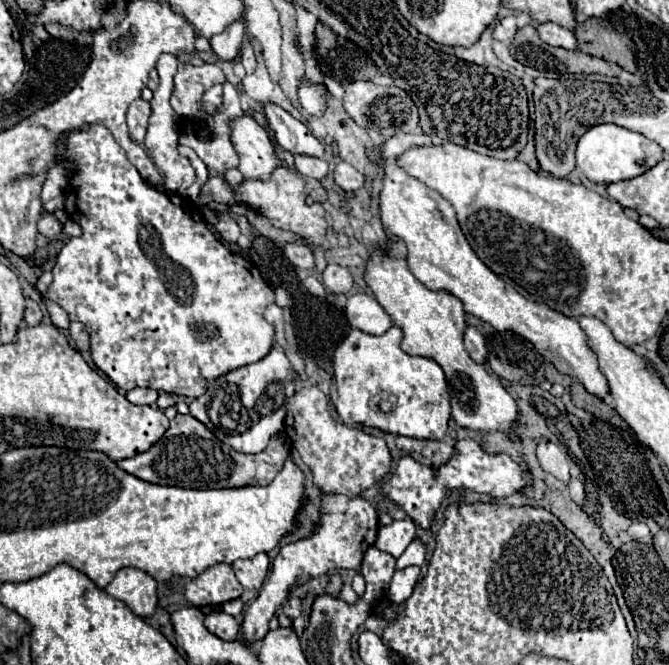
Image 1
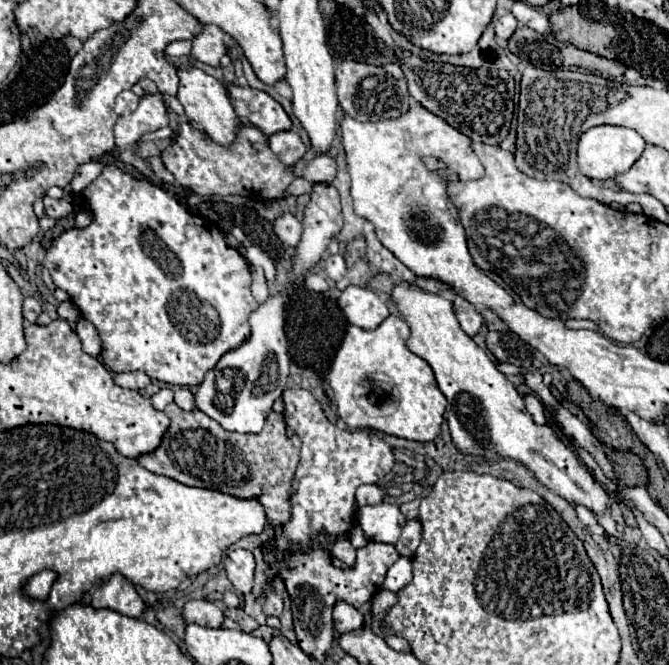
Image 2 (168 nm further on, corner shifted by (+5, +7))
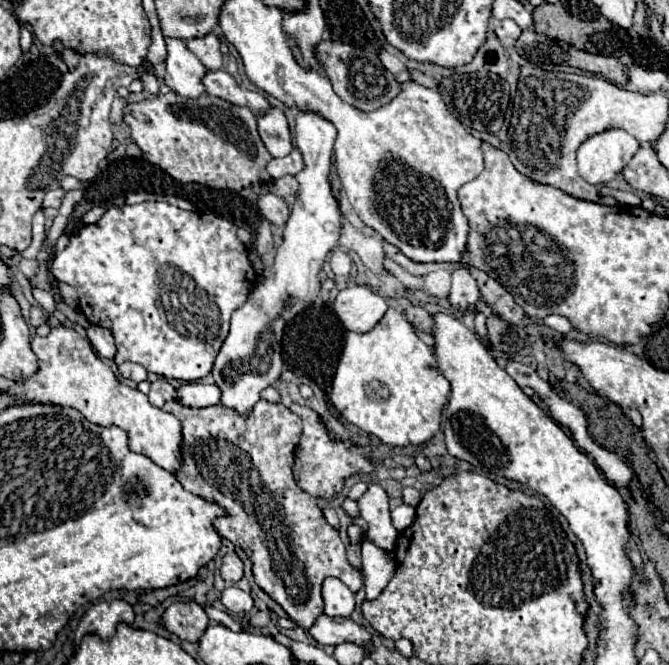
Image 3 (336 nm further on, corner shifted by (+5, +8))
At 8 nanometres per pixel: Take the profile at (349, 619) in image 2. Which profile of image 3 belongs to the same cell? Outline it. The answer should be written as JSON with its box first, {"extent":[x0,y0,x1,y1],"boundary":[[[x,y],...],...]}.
{"extent":[322,578,354,618],"boundary":[[[326,578],[322,584],[326,616],[348,618],[354,612],[354,594],[338,578]]]}

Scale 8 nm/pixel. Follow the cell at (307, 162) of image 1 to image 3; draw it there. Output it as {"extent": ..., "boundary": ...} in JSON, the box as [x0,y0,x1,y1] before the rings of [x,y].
{"extent":[258,108,294,158],"boundary":[[[270,108],[270,112],[266,112],[262,118],[258,118],[258,132],[260,132],[260,138],[266,144],[268,152],[274,158],[288,156],[294,150],[292,138],[290,138],[290,128],[288,128],[286,116],[282,110]]]}

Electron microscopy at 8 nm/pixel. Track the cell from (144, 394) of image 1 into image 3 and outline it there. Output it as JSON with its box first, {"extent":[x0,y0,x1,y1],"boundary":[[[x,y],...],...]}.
{"extent":[118,362,146,382],"boundary":[[[124,362],[118,366],[118,372],[126,378],[126,380],[132,380],[132,382],[142,382],[146,380],[146,370],[140,366],[140,364],[134,364],[134,362]]]}

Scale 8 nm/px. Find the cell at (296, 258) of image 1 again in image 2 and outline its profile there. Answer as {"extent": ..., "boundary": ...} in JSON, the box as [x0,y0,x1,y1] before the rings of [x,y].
{"extent":[272,213,302,247],"boundary":[[[284,213],[278,219],[272,221],[274,225],[274,233],[278,235],[278,239],[290,247],[296,247],[296,243],[302,237],[302,223],[292,215],[292,213]]]}

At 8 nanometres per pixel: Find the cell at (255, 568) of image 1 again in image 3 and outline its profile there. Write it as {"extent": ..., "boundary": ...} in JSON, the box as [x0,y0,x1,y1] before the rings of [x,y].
{"extent":[220,552,244,582],"boundary":[[[228,552],[222,560],[222,568],[220,568],[220,574],[226,582],[238,582],[242,576],[244,576],[244,562],[238,558],[236,552]]]}

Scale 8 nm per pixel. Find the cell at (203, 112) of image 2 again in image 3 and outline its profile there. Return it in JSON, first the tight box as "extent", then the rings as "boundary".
{"extent":[164,38,206,98],"boundary":[[[166,38],[168,58],[166,58],[166,76],[164,82],[176,94],[184,98],[206,96],[206,86],[202,84],[206,76],[206,66],[186,48],[184,40]]]}

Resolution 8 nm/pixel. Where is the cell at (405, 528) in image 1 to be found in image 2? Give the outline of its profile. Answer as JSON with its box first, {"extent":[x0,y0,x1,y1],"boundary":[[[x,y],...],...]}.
{"extent":[358,501,406,543],"boundary":[[[382,501],[380,505],[366,505],[358,509],[358,523],[366,537],[376,543],[396,543],[406,517],[392,503]]]}

